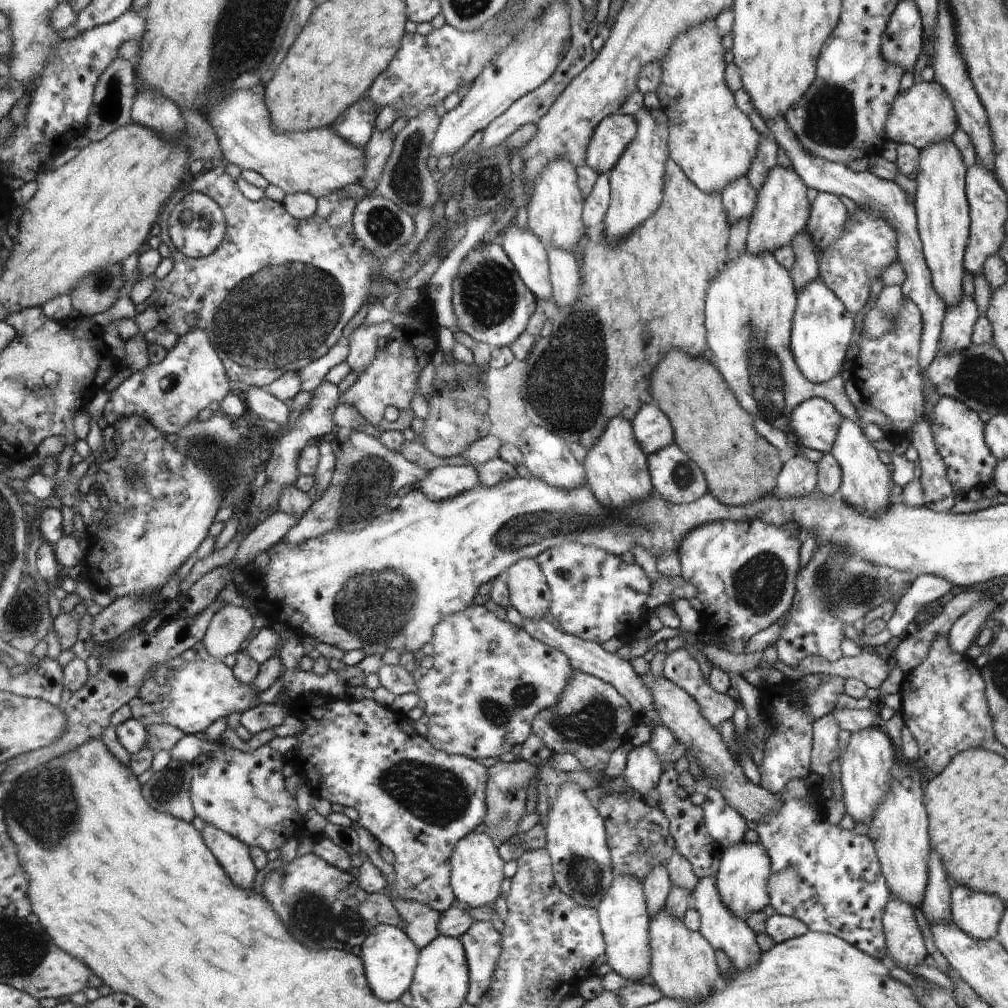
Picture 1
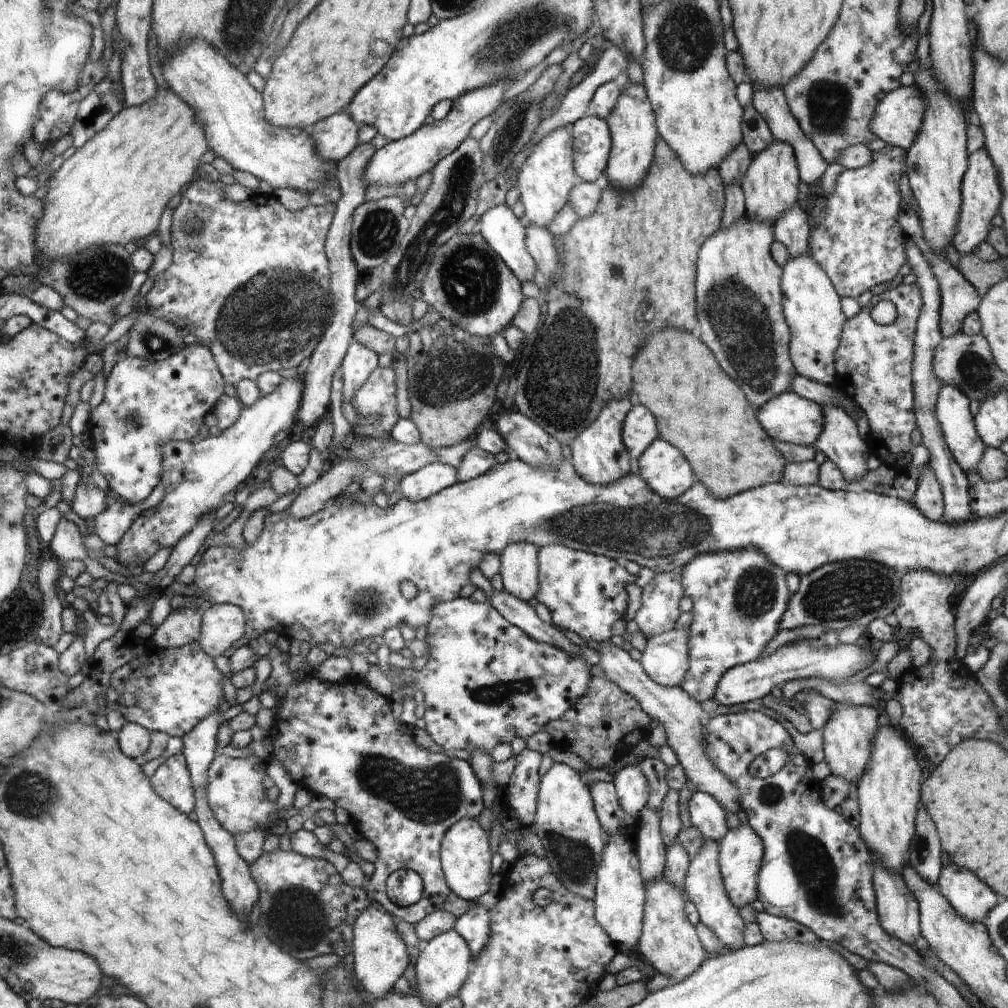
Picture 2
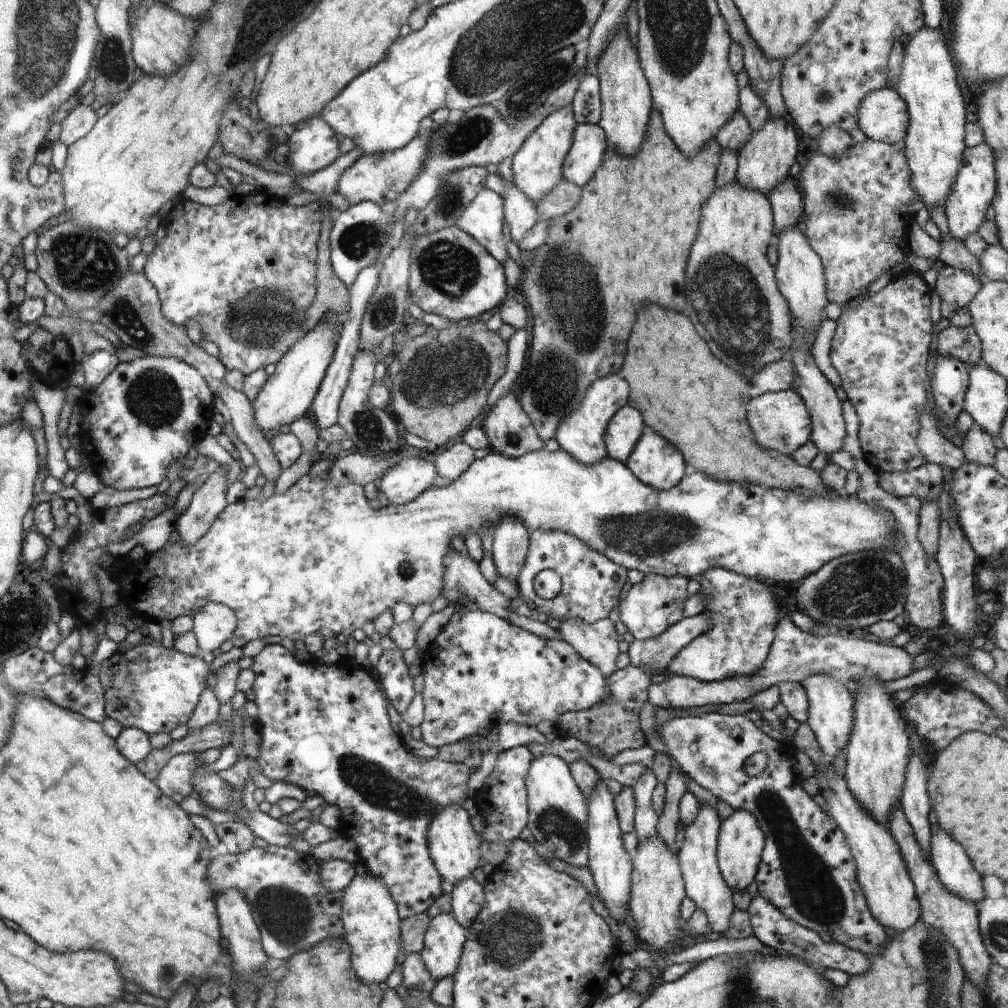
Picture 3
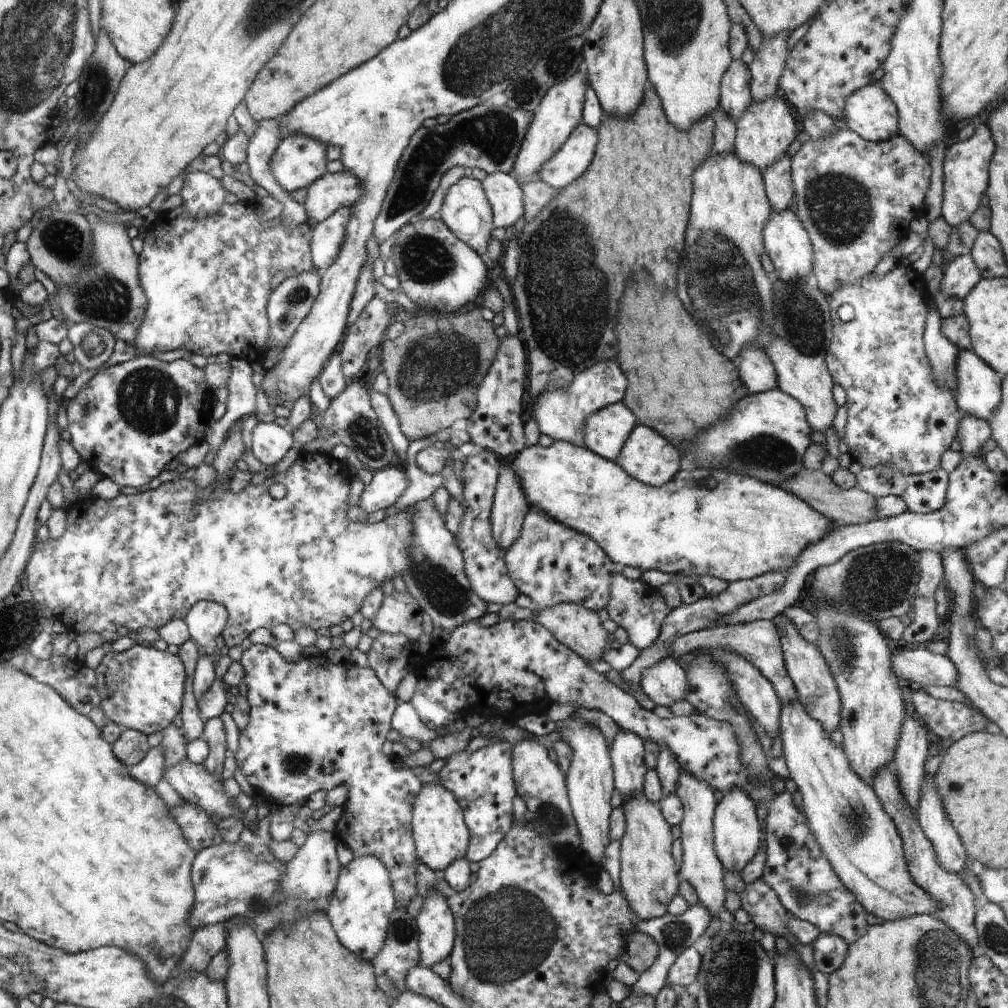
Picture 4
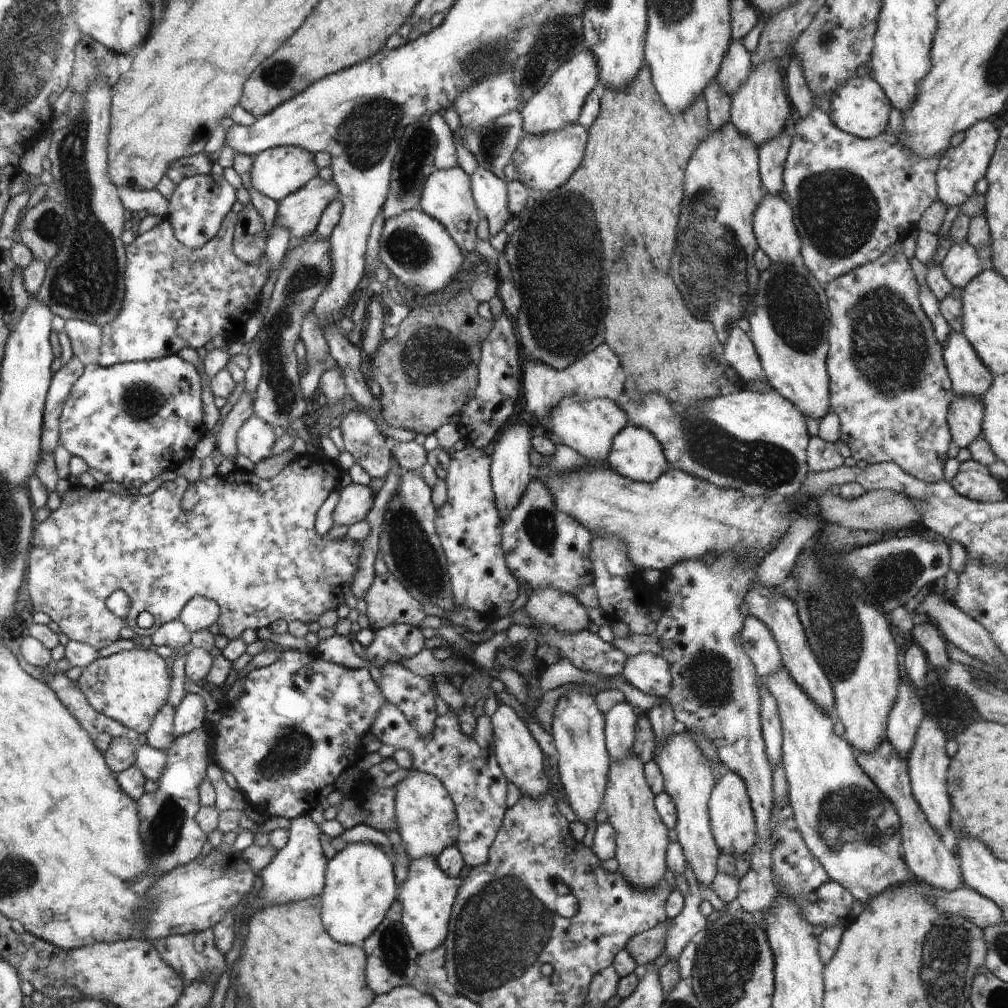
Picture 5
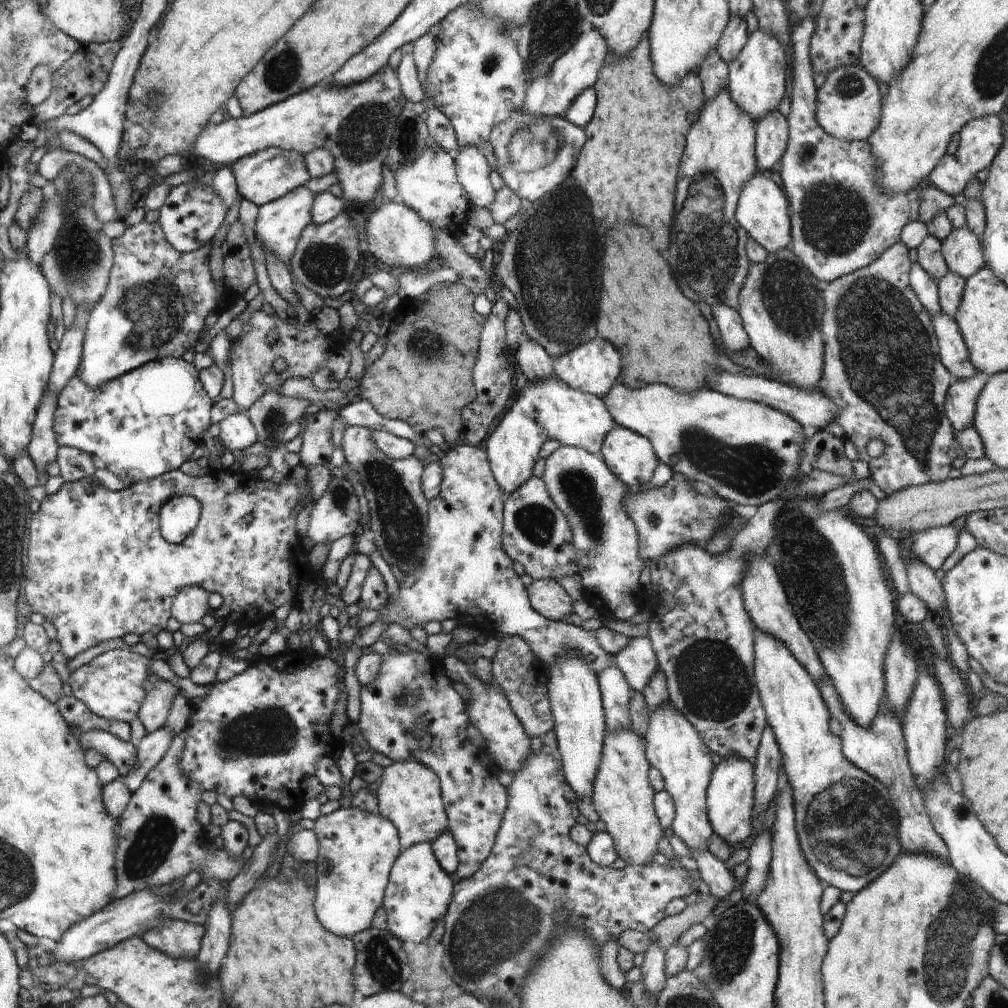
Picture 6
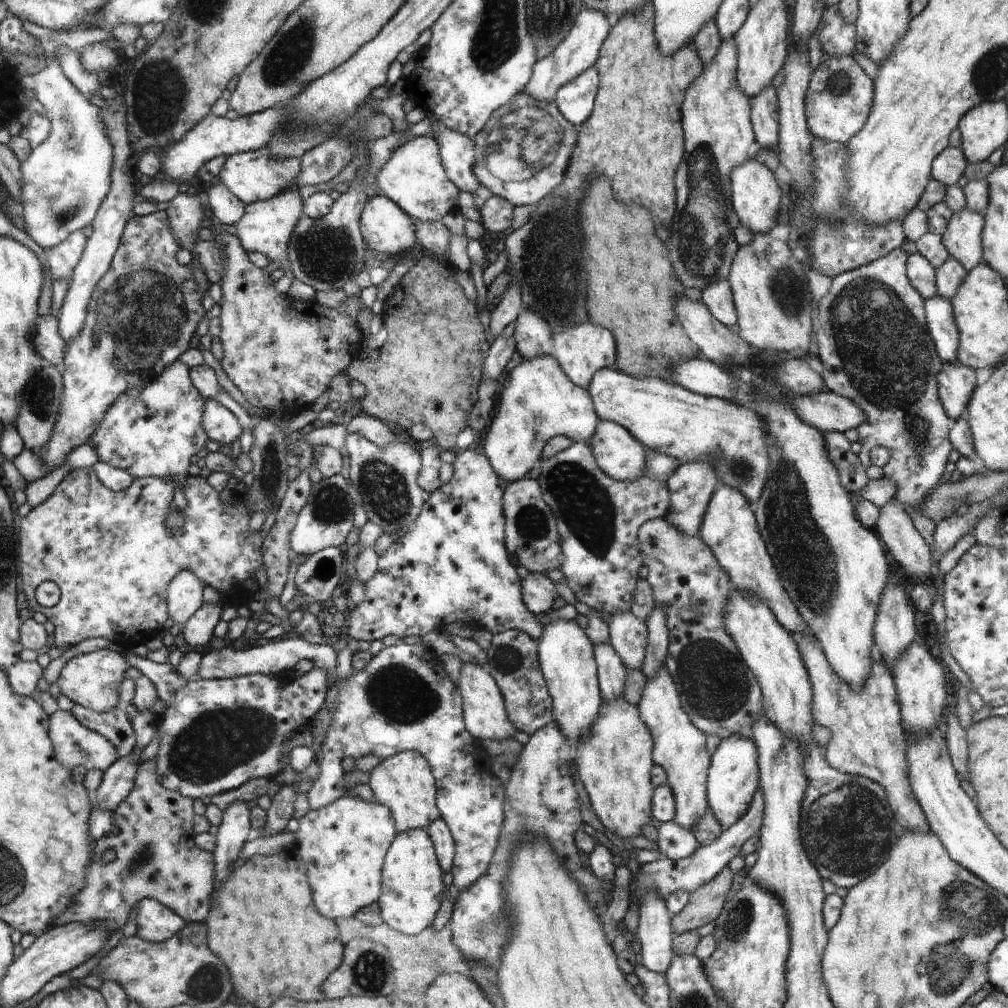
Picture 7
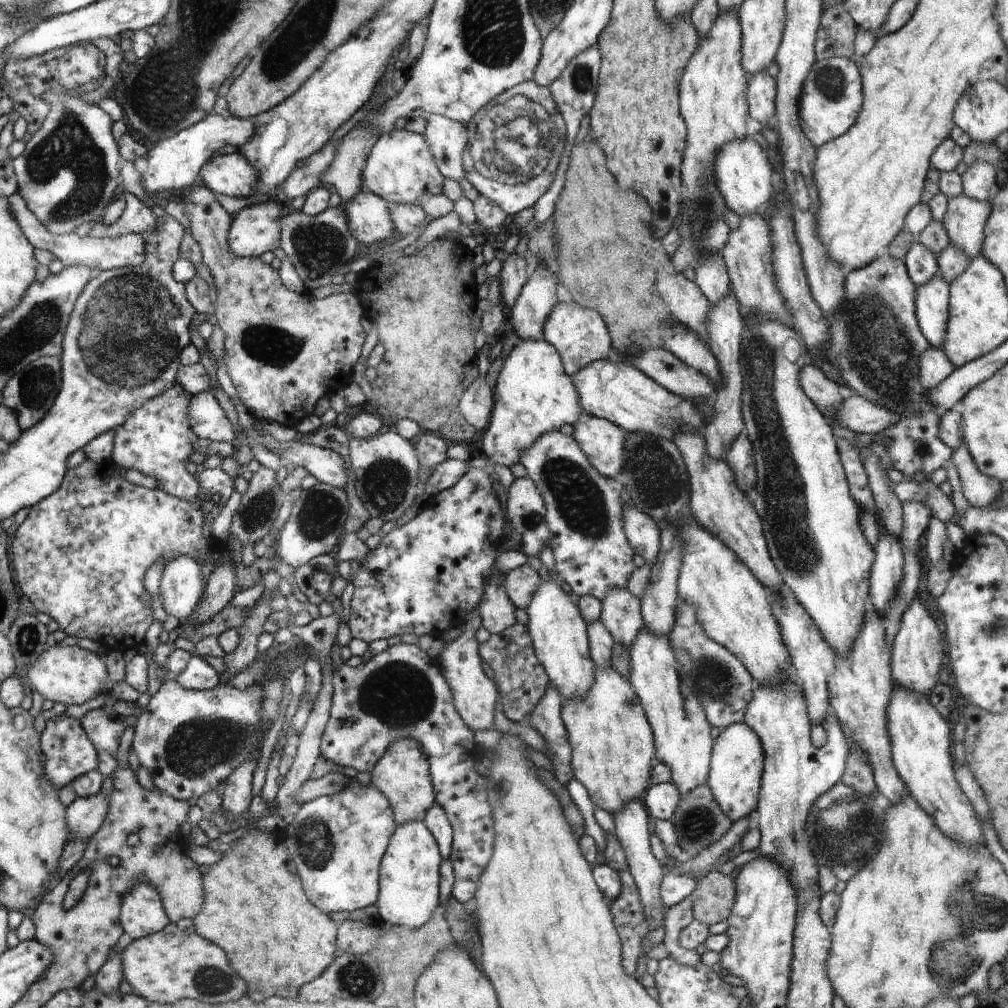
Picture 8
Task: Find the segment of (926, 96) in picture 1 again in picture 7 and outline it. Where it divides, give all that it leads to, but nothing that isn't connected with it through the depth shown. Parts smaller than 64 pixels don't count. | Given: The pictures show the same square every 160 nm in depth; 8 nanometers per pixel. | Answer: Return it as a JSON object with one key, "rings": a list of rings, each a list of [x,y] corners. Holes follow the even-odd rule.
{"rings":[[[854,57],[823,58],[812,71],[805,98],[807,125],[813,136],[846,144],[865,125],[873,109],[873,83]]]}

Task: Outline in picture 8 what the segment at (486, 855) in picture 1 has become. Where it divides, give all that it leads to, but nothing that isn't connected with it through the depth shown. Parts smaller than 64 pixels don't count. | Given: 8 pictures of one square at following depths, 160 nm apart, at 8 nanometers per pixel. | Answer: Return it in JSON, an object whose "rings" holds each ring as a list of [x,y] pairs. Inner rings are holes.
{"rings":[[[403,737],[390,743],[388,751],[378,759],[373,768],[371,783],[380,789],[393,807],[398,825],[412,821],[422,821],[428,810],[436,802],[436,790],[433,788],[430,760],[420,746],[420,742]]]}

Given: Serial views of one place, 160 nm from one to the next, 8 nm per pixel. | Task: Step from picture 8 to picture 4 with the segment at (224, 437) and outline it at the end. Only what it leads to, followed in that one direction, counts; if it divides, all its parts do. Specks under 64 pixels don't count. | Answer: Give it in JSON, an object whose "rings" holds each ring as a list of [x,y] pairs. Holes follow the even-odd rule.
{"rings":[[[259,421],[252,436],[253,455],[266,467],[274,467],[294,447],[292,432],[275,423]]]}

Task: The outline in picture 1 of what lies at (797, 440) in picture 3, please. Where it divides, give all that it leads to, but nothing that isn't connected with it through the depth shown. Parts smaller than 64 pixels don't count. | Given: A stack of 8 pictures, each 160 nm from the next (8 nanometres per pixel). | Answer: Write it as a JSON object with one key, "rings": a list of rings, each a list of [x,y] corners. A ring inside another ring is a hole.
{"rings":[[[812,397],[796,406],[790,418],[791,433],[800,442],[800,445],[820,451],[823,455],[831,453],[843,419],[843,416],[836,411],[836,407],[831,402],[820,397]]]}

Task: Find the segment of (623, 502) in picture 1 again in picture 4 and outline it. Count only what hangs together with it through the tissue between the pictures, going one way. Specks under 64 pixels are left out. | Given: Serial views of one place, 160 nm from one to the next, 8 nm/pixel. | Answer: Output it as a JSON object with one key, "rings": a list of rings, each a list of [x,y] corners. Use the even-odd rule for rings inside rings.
{"rings":[[[612,360],[600,361],[576,376],[567,389],[544,393],[532,401],[532,413],[529,418],[537,421],[541,434],[548,434],[555,441],[566,441],[578,447],[586,447],[586,419],[604,407],[622,401],[625,398],[624,390],[626,390],[626,378],[620,372],[618,364]]]}

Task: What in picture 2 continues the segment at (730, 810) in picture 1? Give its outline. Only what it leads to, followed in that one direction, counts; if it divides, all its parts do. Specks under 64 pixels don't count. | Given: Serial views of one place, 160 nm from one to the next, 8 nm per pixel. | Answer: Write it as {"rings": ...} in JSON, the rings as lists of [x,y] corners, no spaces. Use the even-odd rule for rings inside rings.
{"rings":[[[696,790],[688,802],[692,826],[702,832],[706,840],[720,842],[729,831],[726,811],[708,793]]]}

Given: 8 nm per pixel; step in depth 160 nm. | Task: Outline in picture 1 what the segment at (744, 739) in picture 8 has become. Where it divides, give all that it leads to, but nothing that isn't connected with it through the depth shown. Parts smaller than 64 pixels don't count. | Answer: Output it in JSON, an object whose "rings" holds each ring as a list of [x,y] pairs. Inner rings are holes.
{"rings":[[[742,842],[728,847],[722,852],[719,869],[714,875],[721,899],[728,906],[730,912],[740,920],[764,910],[769,905],[769,879],[772,876],[772,861],[761,843]]]}

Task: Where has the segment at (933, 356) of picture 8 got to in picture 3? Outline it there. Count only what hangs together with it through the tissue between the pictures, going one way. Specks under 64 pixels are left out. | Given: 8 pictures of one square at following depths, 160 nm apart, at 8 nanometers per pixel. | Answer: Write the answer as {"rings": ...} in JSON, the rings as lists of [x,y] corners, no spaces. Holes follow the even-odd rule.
{"rings":[[[978,423],[971,425],[960,448],[969,463],[993,466],[997,448],[994,447],[992,437]]]}

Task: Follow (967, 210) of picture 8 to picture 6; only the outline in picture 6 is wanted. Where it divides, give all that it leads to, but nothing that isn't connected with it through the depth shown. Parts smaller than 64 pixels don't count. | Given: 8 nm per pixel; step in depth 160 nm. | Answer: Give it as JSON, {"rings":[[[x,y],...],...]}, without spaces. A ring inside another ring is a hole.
{"rings":[[[967,226],[953,228],[941,242],[941,251],[948,270],[963,279],[976,274],[985,266],[981,239]]]}

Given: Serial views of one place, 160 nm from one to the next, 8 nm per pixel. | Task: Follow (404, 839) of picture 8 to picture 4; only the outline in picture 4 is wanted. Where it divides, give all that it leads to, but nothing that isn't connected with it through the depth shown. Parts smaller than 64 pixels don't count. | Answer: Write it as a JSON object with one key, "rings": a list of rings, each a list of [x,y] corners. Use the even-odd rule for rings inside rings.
{"rings":[[[427,888],[424,906],[417,916],[420,929],[421,965],[432,968],[453,952],[457,938],[456,917],[448,901]]]}

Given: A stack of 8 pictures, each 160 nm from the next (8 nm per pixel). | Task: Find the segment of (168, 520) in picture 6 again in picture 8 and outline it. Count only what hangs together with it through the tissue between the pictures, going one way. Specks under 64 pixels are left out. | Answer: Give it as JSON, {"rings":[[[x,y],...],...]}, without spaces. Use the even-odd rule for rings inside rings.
{"rings":[[[176,380],[169,390],[150,399],[114,429],[116,436],[113,440],[113,454],[110,456],[118,467],[136,469],[152,476],[164,492],[189,501],[202,495],[199,481],[186,470],[190,454],[195,449],[192,446],[200,439],[194,432],[193,419],[189,413],[192,398],[193,395]]]}

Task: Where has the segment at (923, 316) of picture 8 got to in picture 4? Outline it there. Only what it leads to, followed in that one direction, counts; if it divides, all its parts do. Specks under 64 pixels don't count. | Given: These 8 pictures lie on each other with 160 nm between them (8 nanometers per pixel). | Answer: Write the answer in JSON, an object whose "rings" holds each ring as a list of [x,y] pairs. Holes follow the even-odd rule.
{"rings":[[[972,350],[959,351],[956,404],[962,414],[990,422],[1001,403],[1002,377]]]}

